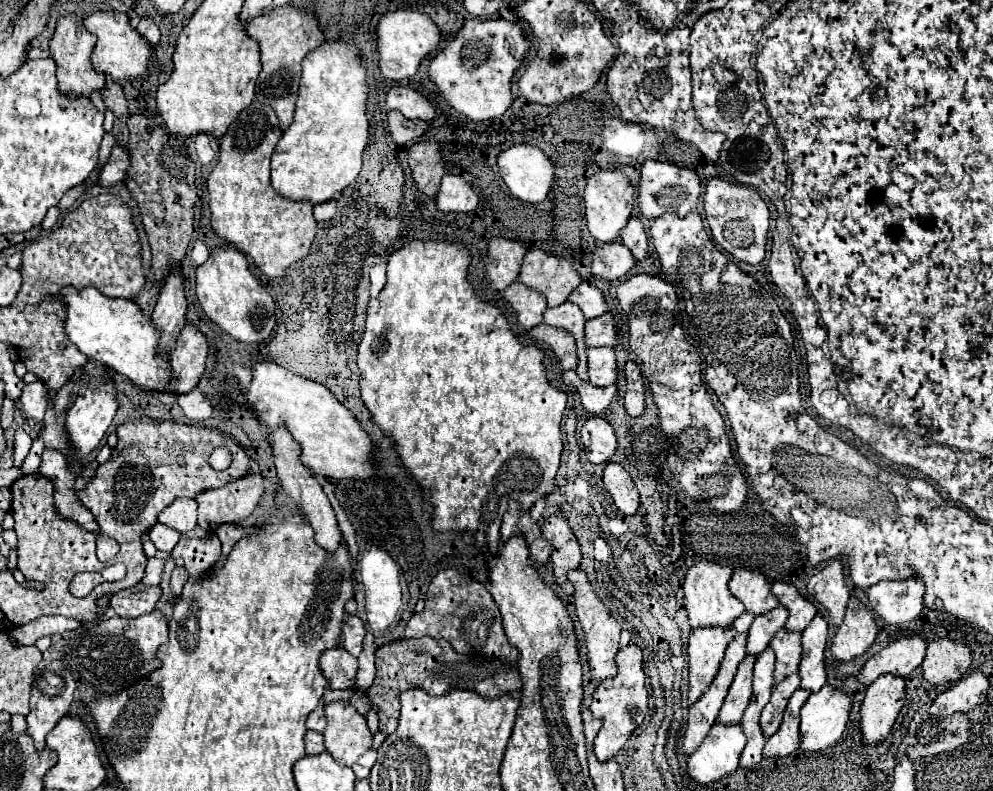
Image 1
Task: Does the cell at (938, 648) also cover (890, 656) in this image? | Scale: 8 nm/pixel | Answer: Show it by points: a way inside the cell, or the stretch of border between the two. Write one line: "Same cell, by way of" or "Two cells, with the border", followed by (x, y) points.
Two cells, with the border (920, 668), (926, 657), (928, 642)

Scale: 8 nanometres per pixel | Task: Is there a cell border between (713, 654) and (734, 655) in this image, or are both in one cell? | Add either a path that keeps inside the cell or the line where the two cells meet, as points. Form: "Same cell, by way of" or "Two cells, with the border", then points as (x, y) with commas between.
Two cells, with the border (690, 704), (695, 704), (713, 682), (721, 666), (721, 661), (723, 661), (727, 645), (739, 633), (748, 632)

